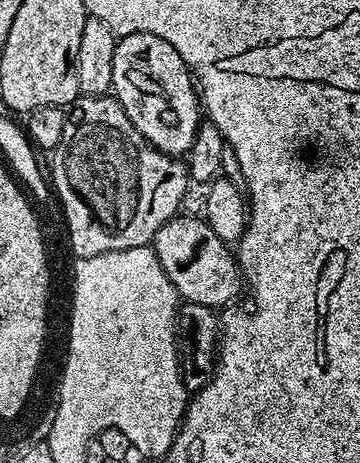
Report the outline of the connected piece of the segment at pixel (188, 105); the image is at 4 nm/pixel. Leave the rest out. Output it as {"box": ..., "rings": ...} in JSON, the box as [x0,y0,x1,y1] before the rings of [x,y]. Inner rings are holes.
{"box":[112,31,202,157],"rings":[[[145,31],[119,36],[114,49],[112,91],[134,129],[150,145],[173,157],[187,156],[194,145],[196,128],[202,122],[202,100],[191,71],[178,57],[174,45]]]}

